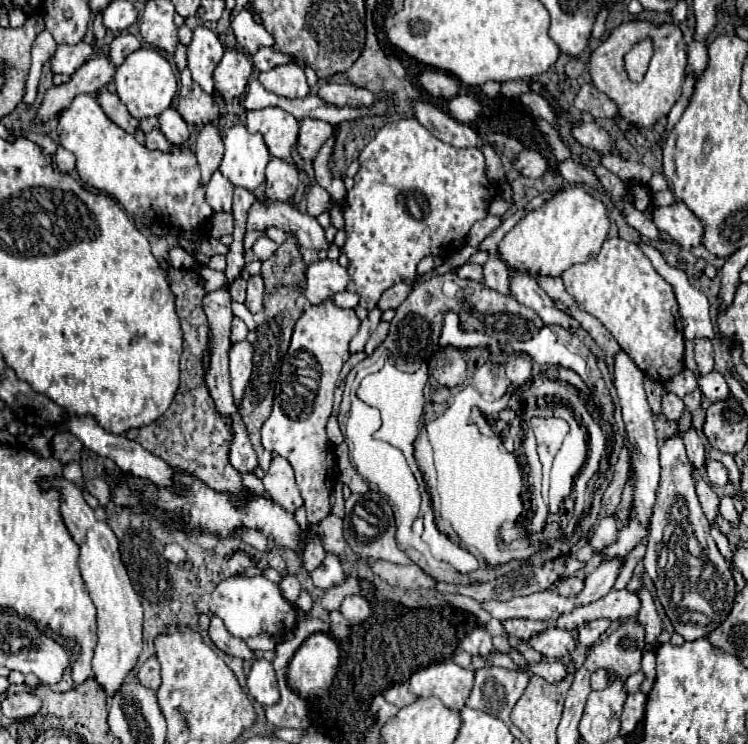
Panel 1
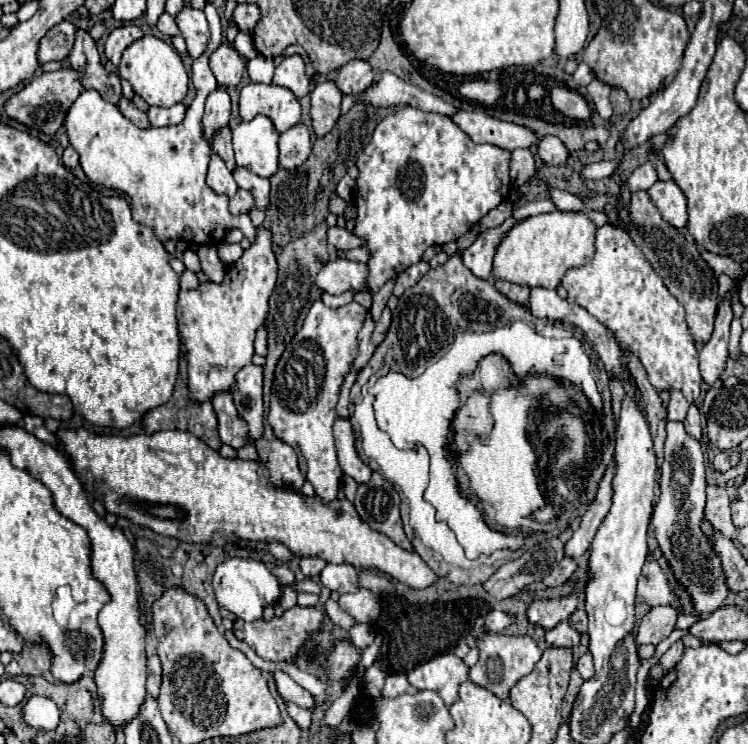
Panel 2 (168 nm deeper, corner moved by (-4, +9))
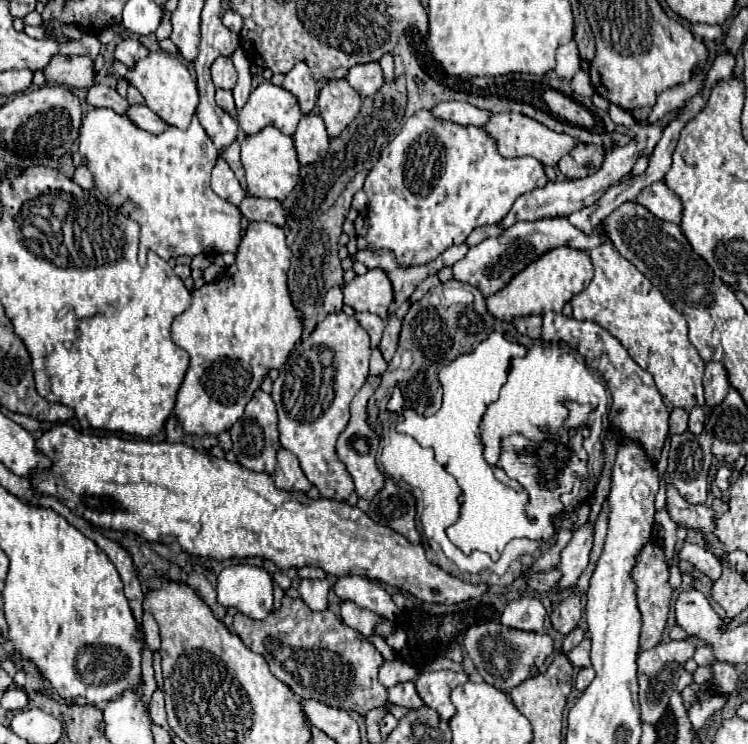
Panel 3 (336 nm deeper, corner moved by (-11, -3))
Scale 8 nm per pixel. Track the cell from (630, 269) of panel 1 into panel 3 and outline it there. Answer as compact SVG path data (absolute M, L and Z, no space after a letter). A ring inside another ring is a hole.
M611 242L601 244L589 252L595 266L591 284L571 298L573 318L593 320L611 336L615 336L629 356L655 378L655 386L671 412L673 408L685 408L691 412L695 406L705 404L703 370L705 362L697 354L695 346L687 338L687 322L627 258L615 252Z

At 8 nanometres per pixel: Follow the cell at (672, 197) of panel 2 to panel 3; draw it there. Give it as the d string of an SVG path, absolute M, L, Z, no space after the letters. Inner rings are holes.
M655 182L647 188L643 188L641 194L637 196L637 202L641 206L645 206L651 214L655 214L659 220L681 224L683 204L681 204L679 196L675 196L675 192L671 192L671 188L667 188L667 184Z

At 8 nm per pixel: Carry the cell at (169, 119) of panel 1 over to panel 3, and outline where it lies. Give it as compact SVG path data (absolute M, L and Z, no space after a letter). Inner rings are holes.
M129 106L127 110L127 116L143 130L151 132L151 134L163 134L169 124L163 122L155 112L151 112L147 106Z

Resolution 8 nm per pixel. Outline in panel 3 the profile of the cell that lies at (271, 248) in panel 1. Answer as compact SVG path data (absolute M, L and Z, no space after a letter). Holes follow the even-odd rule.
M91 108L83 116L83 126L79 130L79 154L83 164L89 168L95 180L95 188L115 206L119 206L121 214L139 222L141 238L139 238L139 256L143 258L147 250L157 252L163 260L177 258L181 254L197 256L197 254L235 254L241 244L241 212L237 206L219 198L211 186L211 170L219 158L211 138L199 124L199 120L191 120L187 130L169 128L163 134L151 134L135 126L127 116L119 116L111 112L111 108Z

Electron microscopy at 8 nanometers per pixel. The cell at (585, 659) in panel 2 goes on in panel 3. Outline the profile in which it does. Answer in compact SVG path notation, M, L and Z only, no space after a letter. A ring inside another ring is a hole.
M581 668L579 674L577 674L577 680L575 680L575 688L579 692L583 692L583 688L587 688L587 684L591 684L593 678L595 678L595 670L593 668Z

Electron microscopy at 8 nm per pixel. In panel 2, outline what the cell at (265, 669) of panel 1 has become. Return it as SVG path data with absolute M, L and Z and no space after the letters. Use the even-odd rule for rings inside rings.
M278 670L278 672L274 672L274 680L276 680L280 696L286 702L294 702L300 708L308 708L308 710L316 708L316 698L308 690L304 690L300 684L296 684L288 674L284 674L284 672Z

